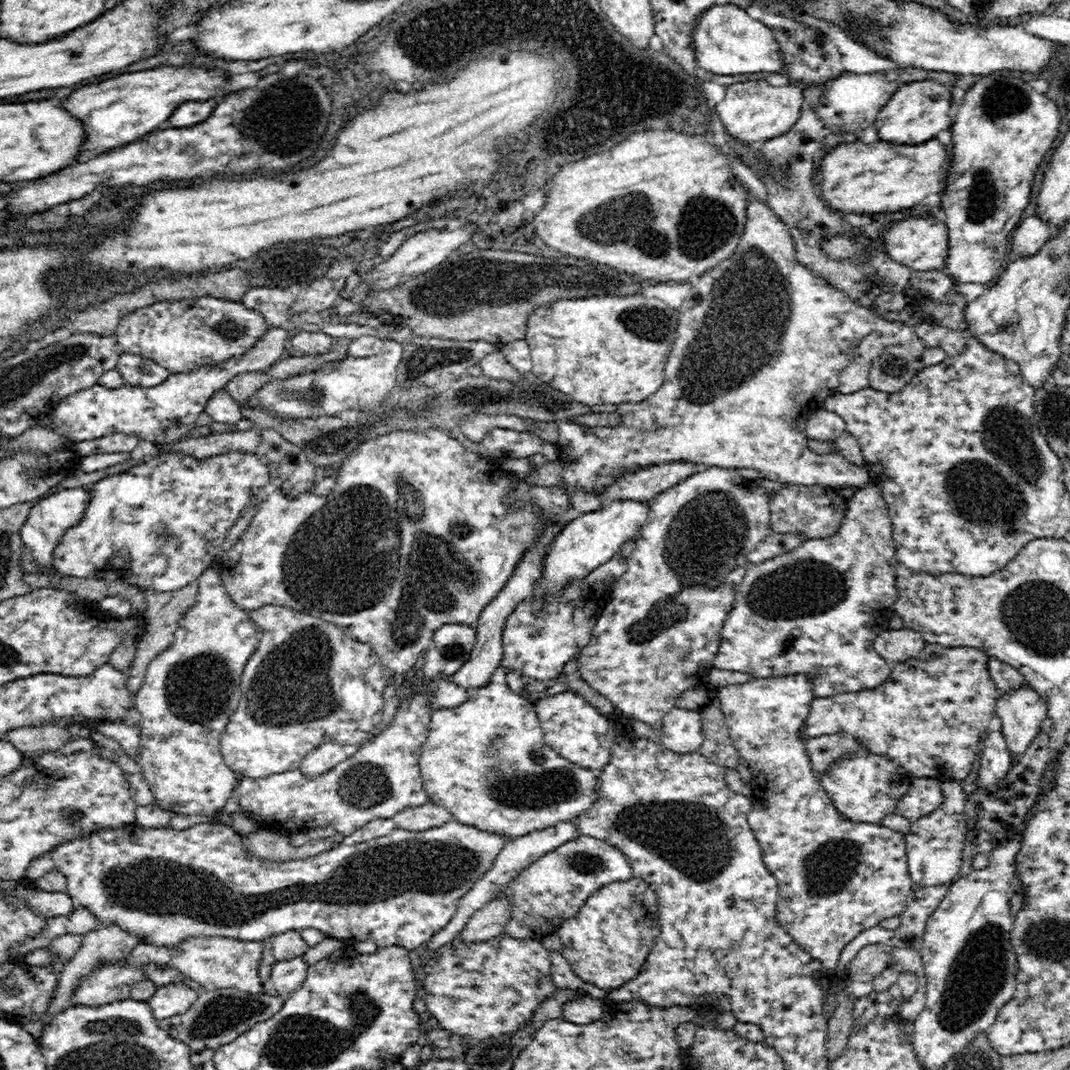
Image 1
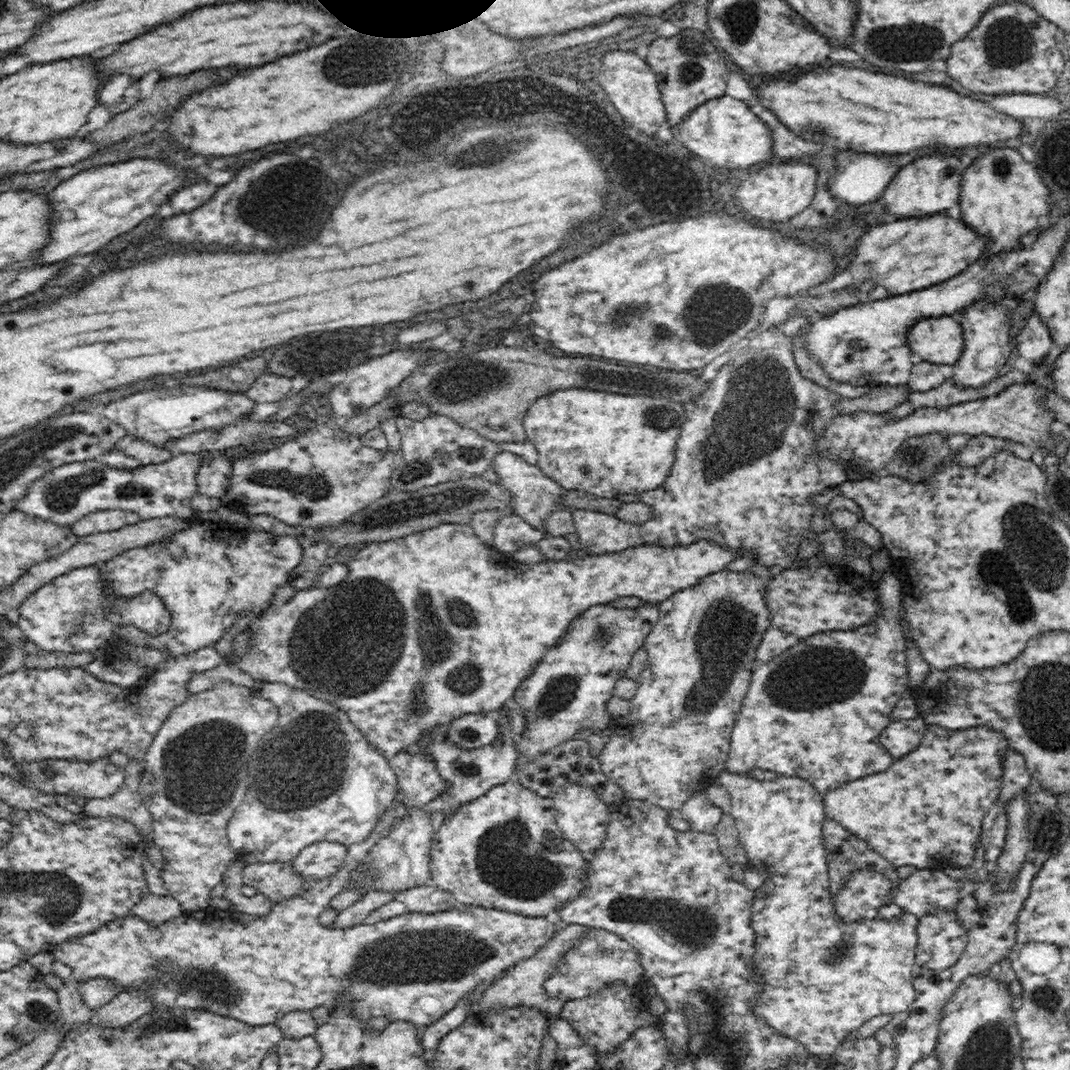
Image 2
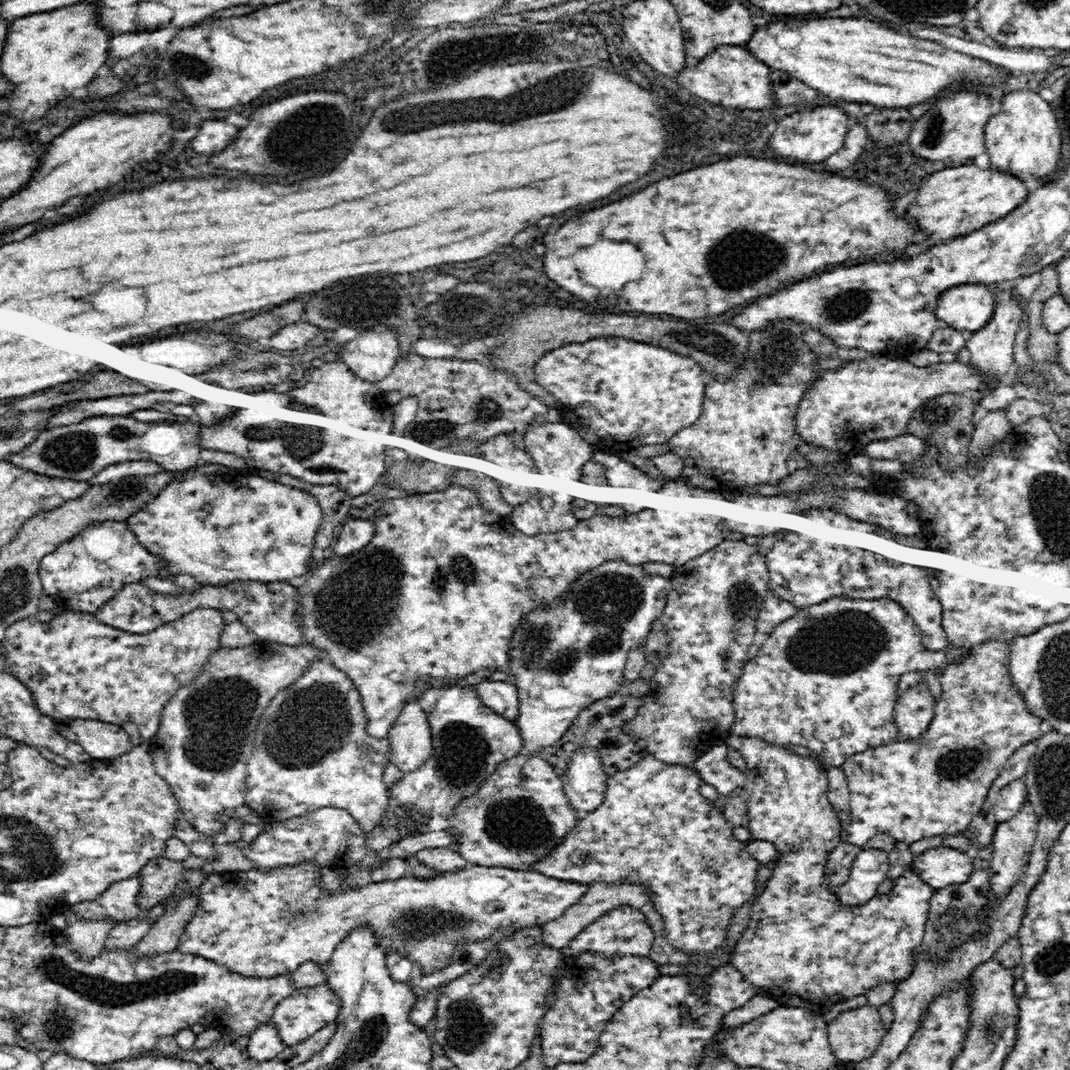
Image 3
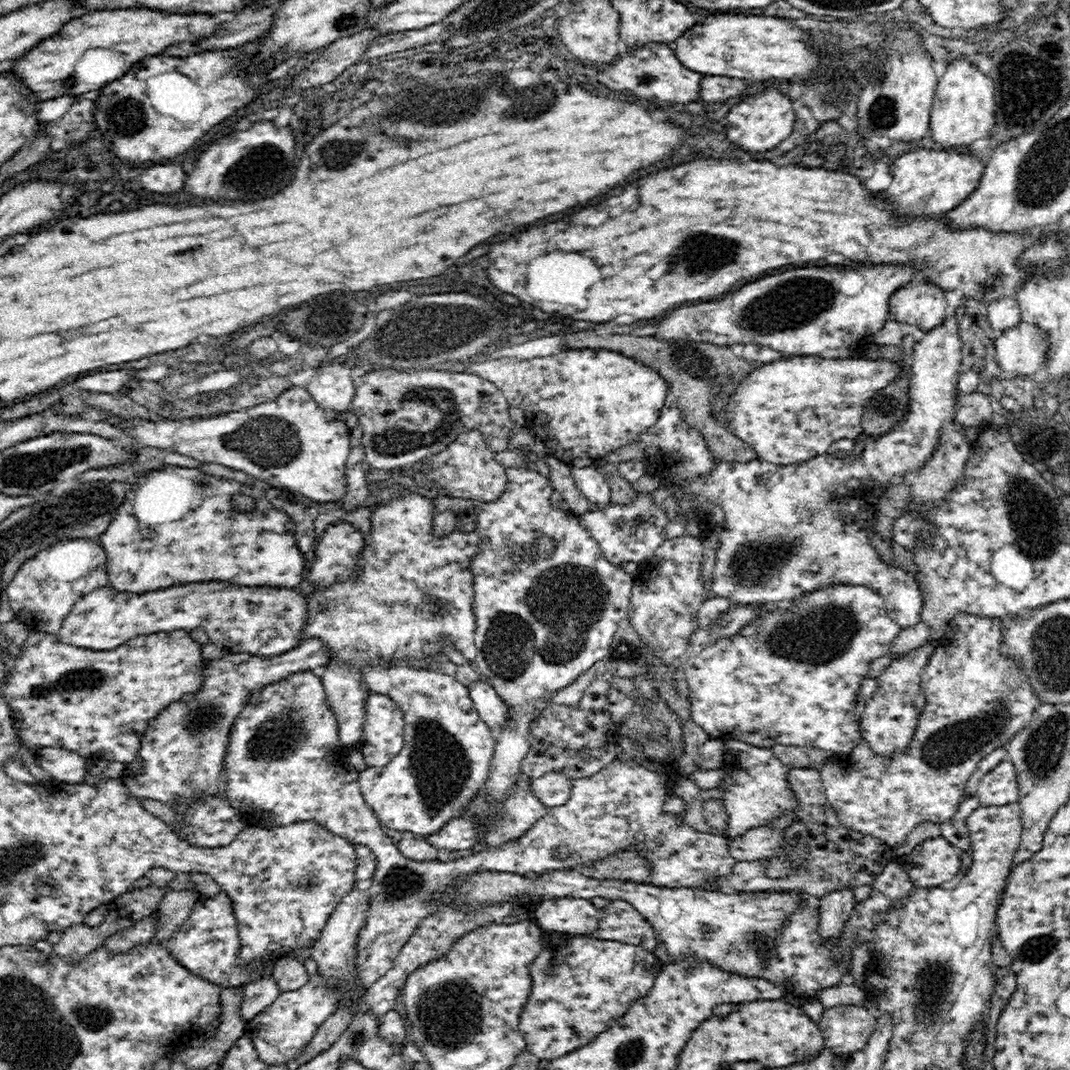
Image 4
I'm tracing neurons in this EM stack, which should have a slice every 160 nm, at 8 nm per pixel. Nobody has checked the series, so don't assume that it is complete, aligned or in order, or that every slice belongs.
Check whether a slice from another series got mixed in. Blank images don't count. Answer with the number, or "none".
none

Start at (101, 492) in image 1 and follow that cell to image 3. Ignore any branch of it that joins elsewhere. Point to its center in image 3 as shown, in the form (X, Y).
(214, 525)

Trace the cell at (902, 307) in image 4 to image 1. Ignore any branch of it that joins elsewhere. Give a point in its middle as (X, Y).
(921, 242)

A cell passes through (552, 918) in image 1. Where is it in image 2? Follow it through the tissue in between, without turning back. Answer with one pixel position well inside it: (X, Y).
(602, 958)

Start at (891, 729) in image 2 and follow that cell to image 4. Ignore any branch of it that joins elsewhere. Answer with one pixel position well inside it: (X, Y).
(888, 723)

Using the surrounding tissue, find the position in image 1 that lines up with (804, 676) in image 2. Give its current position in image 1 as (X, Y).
(792, 583)

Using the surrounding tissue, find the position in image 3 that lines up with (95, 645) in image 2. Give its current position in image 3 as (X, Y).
(107, 599)

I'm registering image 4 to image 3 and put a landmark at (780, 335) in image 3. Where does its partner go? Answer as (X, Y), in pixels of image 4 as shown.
(732, 336)

